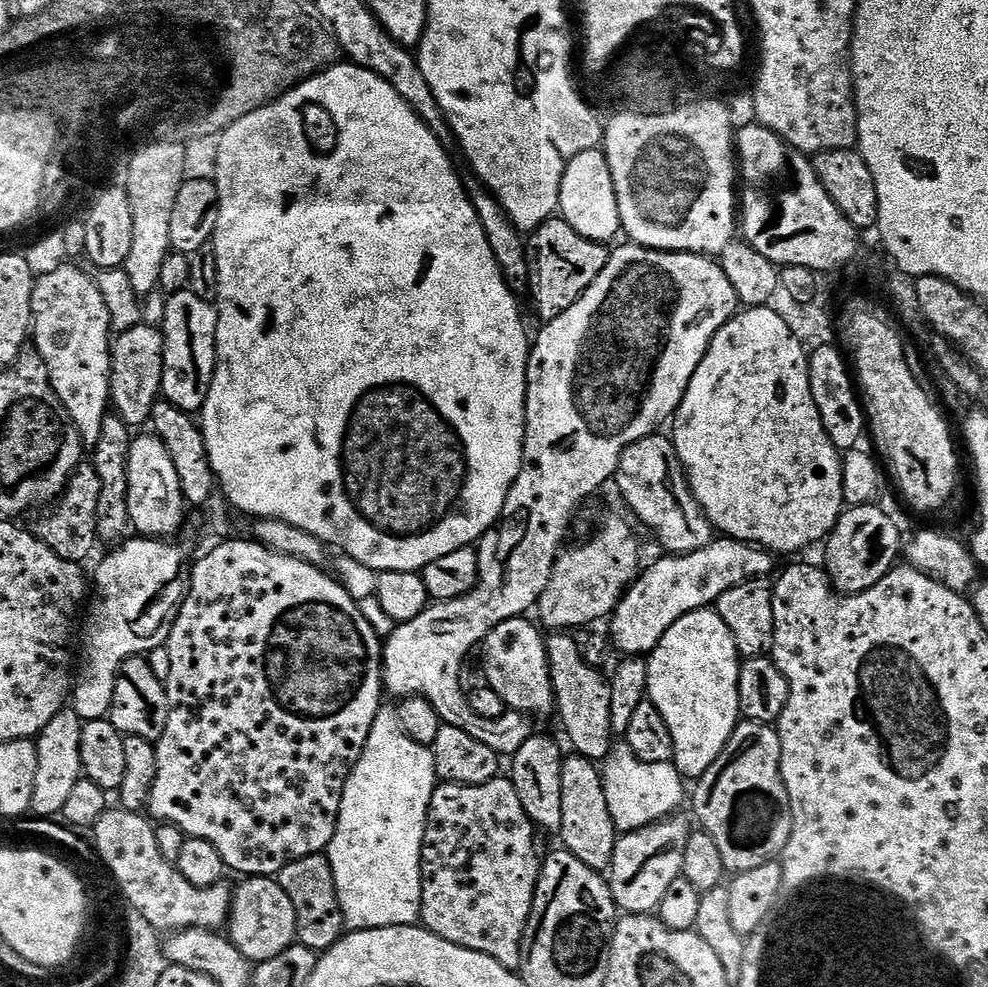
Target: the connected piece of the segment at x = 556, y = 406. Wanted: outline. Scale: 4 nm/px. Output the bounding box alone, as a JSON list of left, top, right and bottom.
[382,242,738,758]

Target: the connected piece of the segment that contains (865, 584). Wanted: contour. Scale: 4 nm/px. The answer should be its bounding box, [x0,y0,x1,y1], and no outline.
[822,502,902,596]

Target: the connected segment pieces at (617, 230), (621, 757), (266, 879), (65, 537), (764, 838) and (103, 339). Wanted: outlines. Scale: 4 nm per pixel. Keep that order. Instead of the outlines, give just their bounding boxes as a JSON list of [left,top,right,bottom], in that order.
[[558,147,621,245],[602,742,686,833],[226,876,297,962],[35,462,101,563],[690,720,792,873],[32,267,113,430]]

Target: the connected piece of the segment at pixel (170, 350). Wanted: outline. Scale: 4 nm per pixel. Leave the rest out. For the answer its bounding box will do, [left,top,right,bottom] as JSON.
[162,290,220,414]

